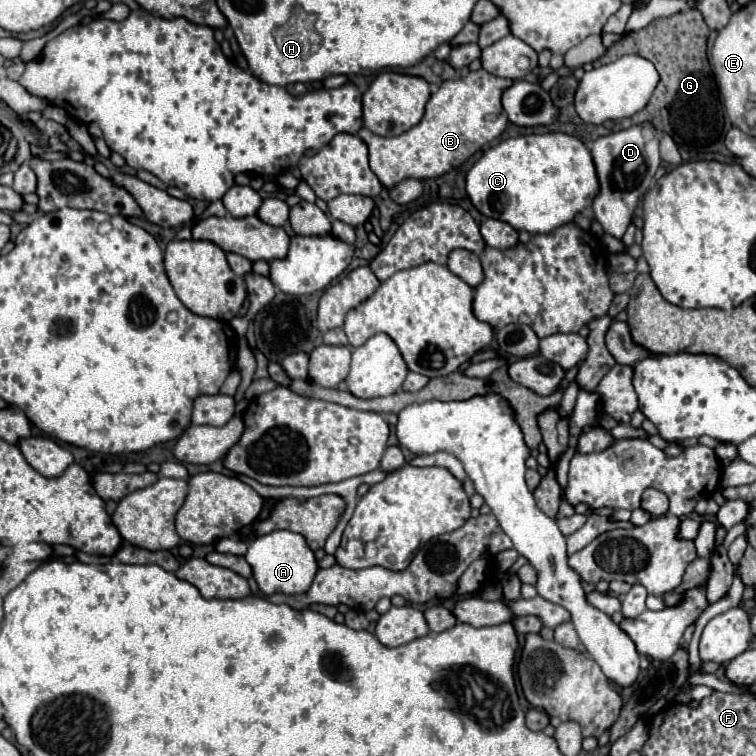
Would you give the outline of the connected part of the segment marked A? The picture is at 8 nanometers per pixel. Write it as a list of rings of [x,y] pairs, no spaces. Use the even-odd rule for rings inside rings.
[[[272,531],[268,535],[252,539],[252,543],[248,545],[248,553],[244,557],[252,565],[254,579],[260,591],[266,595],[306,593],[308,585],[312,585],[314,575],[318,571],[318,563],[312,549],[308,549],[308,543],[304,541],[304,537],[292,531]]]

